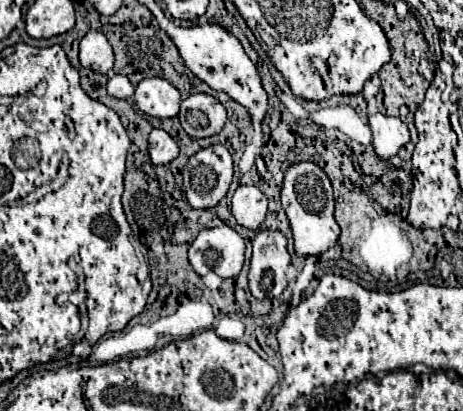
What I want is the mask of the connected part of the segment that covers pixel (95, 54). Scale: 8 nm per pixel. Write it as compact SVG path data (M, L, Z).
M90 30L80 40L80 64L100 74L108 74L114 66L114 50L108 38L96 30Z

